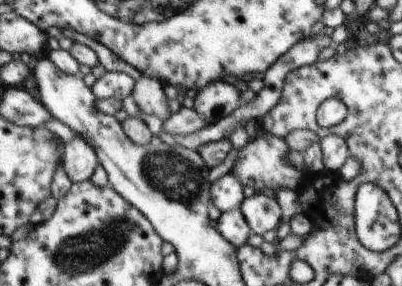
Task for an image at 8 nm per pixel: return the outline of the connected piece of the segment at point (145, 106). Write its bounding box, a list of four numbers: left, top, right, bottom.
[132,75,172,122]

